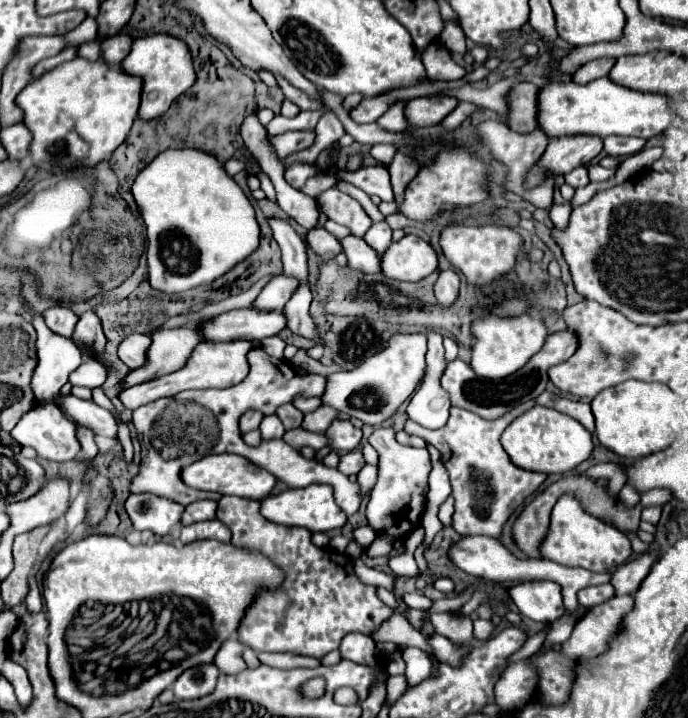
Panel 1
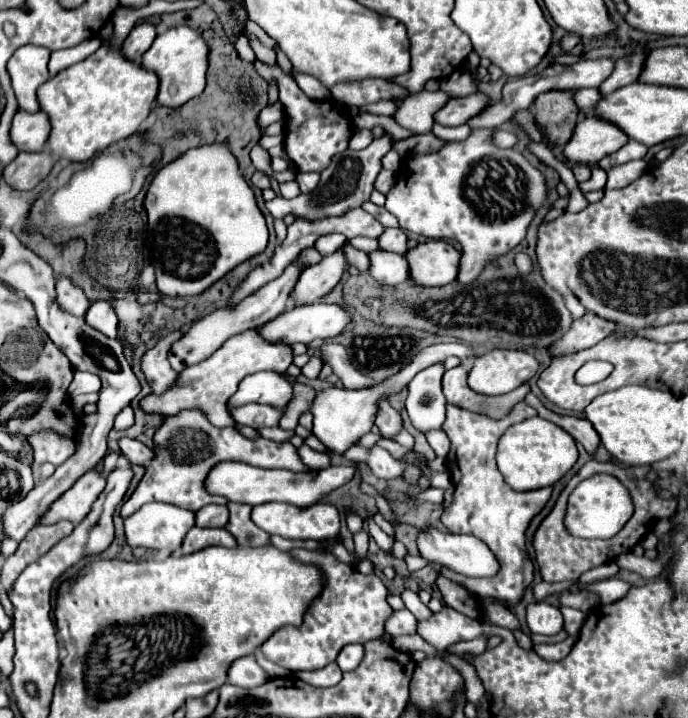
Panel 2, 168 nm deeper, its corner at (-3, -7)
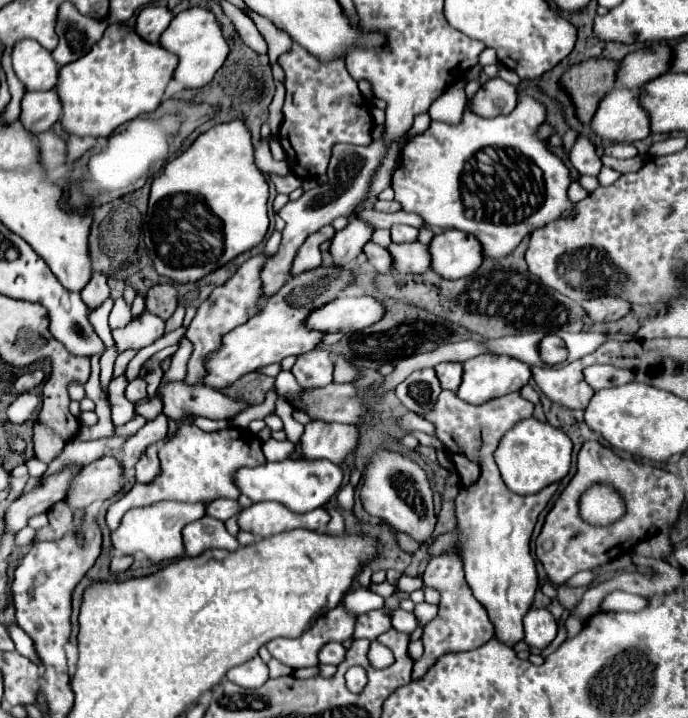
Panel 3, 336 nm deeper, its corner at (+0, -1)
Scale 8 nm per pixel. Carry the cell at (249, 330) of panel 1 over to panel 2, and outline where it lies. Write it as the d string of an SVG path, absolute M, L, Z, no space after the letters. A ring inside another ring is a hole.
M311 303L311 305L301 305L291 311L285 311L277 315L273 321L261 327L261 335L271 341L271 343L313 343L313 341L323 341L341 335L345 329L353 325L351 313L343 305L329 305L329 303Z

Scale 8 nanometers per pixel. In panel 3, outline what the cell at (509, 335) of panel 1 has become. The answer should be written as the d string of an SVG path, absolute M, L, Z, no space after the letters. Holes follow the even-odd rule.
M484 353L478 357L472 357L464 363L464 375L462 375L462 385L458 389L458 397L464 399L466 403L484 403L486 399L494 399L498 395L506 395L510 391L520 391L522 385L526 385L530 379L530 365L524 361L518 361L508 355L492 355Z

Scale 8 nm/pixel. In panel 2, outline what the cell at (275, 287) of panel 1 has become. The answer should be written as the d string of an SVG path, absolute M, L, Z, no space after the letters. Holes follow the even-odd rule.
M337 249L333 255L327 255L321 259L321 263L311 265L305 269L293 289L293 303L307 305L323 295L327 295L343 277L343 273L349 269L349 261L345 261L345 253Z

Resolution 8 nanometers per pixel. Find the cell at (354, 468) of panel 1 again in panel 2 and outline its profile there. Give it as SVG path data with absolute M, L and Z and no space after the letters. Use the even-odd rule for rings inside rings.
M225 461L225 463L217 463L211 469L205 485L211 495L223 495L229 501L237 501L237 503L261 505L261 503L269 503L269 501L283 501L283 503L291 503L295 507L305 509L309 505L319 503L323 499L323 495L329 495L333 489L349 483L353 473L355 473L353 465L341 465L341 467L333 465L333 467L327 467L321 471L293 473L287 469L261 469L261 467L253 467L253 465L245 465L245 463L237 463L237 461Z

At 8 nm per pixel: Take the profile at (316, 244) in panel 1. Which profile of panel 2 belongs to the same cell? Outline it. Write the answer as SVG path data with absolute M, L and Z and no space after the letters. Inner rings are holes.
M345 245L345 255L347 255L347 259L349 259L349 263L353 265L353 267L357 267L359 271L367 271L369 269L369 255L365 253L365 251L359 251L359 249L355 249L353 245Z

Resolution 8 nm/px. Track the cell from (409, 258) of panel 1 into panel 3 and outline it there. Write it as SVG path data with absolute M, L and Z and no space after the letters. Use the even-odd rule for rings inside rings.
M458 229L436 235L430 245L430 269L444 279L462 279L474 273L482 263L478 239Z

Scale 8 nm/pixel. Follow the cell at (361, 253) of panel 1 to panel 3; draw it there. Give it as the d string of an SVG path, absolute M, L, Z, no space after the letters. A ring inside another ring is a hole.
M402 243L402 245L388 245L388 253L392 257L392 271L416 271L424 273L430 267L430 255L426 251L426 245L414 243Z

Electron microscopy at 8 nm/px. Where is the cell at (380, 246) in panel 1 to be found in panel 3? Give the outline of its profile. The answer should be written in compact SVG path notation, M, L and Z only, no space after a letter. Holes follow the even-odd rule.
M394 225L390 229L390 235L392 235L392 243L410 243L410 241L416 241L418 229L410 225Z

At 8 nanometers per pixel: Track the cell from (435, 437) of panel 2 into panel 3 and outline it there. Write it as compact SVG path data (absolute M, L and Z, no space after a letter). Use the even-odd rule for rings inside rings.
M406 413L406 415L398 417L398 425L400 425L402 429L420 429L420 431L424 431L424 433L428 433L428 435L436 435L436 433L434 433L434 423L422 419L422 417L416 415L416 413Z

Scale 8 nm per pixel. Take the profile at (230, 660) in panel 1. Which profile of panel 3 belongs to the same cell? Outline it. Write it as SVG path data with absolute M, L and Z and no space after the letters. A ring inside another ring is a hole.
M256 655L254 659L238 665L238 667L232 667L228 673L226 673L226 679L228 681L234 681L238 683L240 687L260 687L262 683L268 681L268 667L266 663Z

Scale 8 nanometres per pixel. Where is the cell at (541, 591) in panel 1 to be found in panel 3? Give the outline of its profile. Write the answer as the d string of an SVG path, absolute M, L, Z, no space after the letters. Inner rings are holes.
M530 609L524 615L524 641L530 647L546 649L556 637L556 619L548 609Z

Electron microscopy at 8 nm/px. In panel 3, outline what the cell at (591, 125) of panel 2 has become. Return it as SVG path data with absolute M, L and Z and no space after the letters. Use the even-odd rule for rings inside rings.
M616 85L600 101L590 123L592 133L610 143L634 143L638 139L646 139L650 135L650 123L636 97L638 91Z

